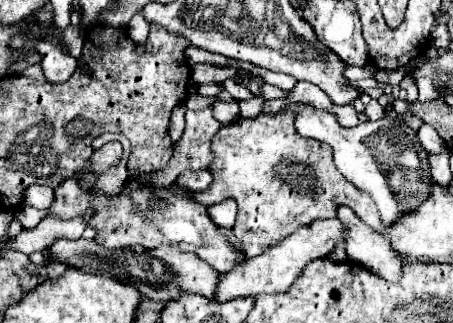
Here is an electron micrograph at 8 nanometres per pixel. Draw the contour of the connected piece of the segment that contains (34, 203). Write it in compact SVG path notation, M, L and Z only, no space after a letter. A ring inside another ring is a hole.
M32 185L24 192L24 203L39 210L48 209L54 199L52 188Z

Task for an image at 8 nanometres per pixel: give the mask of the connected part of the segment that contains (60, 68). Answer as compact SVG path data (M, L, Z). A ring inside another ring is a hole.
M46 40L44 44L40 42L38 46L38 52L40 52L40 58L42 58L42 72L44 72L44 78L52 84L60 84L64 80L68 80L74 70L78 68L78 60L72 58L72 56L66 56L60 52L58 46L52 48L52 44Z

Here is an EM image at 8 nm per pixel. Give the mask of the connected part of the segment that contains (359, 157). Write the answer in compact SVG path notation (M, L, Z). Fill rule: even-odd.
M302 106L296 118L296 130L302 136L326 142L334 150L336 168L360 190L366 190L380 210L384 224L396 224L396 216L406 216L426 202L432 190L432 174L428 154L418 142L416 130L404 120L384 116L376 122L364 122L354 128L342 128L330 112Z

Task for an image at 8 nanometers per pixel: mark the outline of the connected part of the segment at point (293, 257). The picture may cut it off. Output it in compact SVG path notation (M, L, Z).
M326 218L326 220L314 220L308 226L302 226L298 232L290 234L282 244L276 244L262 252L256 258L250 258L242 264L238 264L234 270L220 276L220 284L216 290L216 300L234 300L234 298L246 298L246 296L258 296L258 294L274 294L274 292L286 292L292 282L296 282L296 276L316 258L326 258L336 246L344 242L346 228L338 218Z

